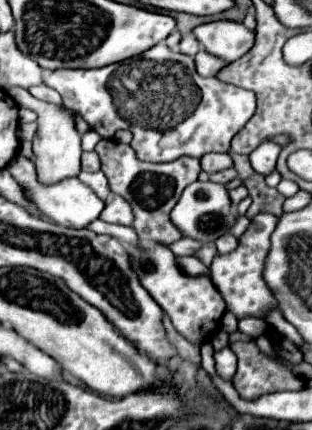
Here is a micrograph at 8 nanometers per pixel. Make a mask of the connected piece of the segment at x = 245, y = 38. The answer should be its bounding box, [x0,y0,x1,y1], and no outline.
[194,21,254,61]

